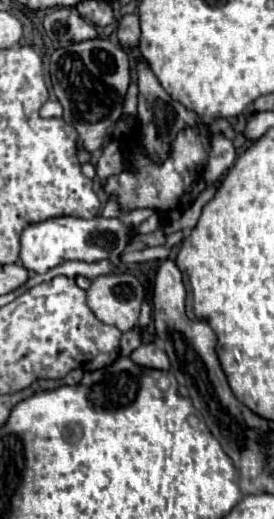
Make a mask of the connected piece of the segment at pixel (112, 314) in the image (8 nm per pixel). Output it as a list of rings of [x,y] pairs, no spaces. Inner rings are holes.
[[[111,273],[93,281],[87,291],[87,303],[99,321],[129,331],[139,321],[143,295],[143,285],[135,275]]]

